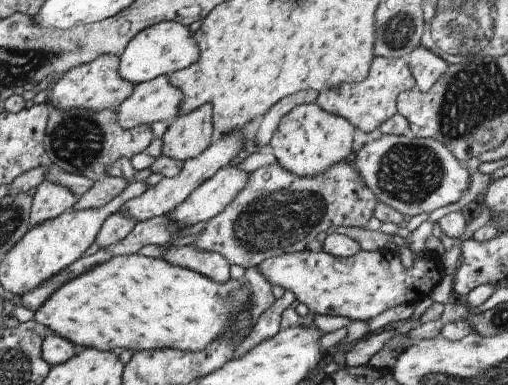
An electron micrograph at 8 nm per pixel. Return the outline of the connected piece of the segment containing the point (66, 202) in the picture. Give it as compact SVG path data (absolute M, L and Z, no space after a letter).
M47 179L43 180L32 197L32 208L30 209L32 227L71 210L77 202L78 196L68 187Z

